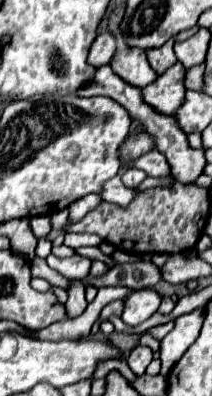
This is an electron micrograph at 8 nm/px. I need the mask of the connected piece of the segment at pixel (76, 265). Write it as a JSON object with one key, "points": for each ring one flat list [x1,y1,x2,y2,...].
{"points":[[49,254,46,258,47,264,49,264,49,268,53,268,53,270,57,270,59,274,63,274,65,278,73,278,73,280,81,280,81,278,85,278,87,274,89,274,89,268,91,268,91,260,89,258,83,258,83,256,71,256,71,258,65,258,65,260,61,260,61,258,57,258,57,256,53,256,53,254]]}

